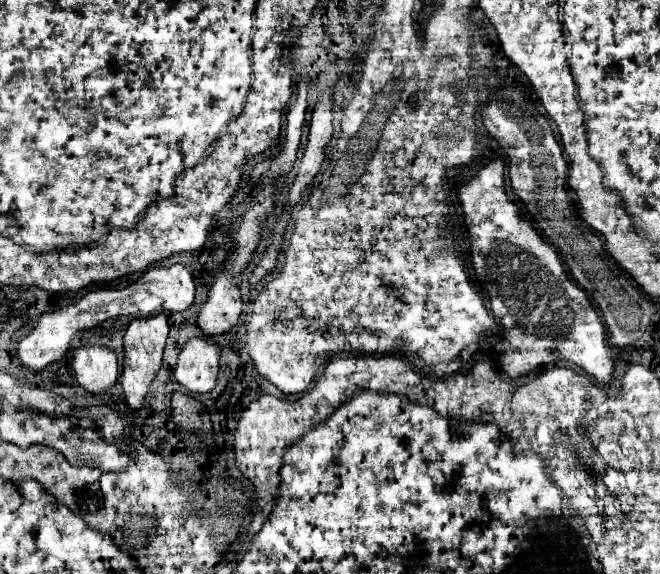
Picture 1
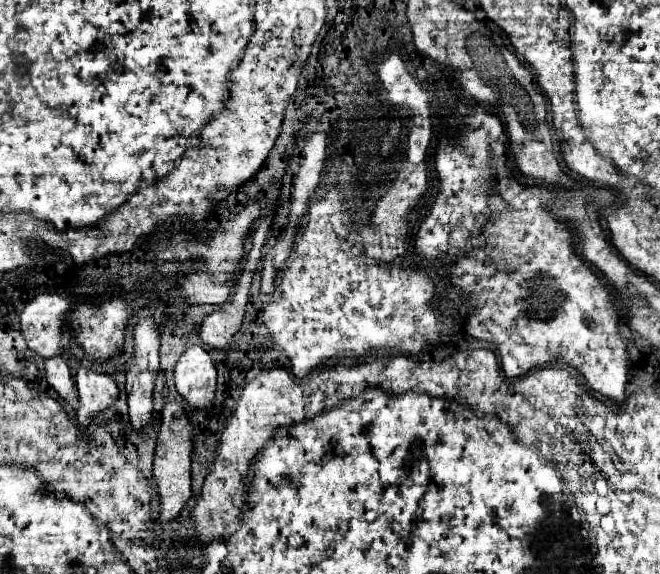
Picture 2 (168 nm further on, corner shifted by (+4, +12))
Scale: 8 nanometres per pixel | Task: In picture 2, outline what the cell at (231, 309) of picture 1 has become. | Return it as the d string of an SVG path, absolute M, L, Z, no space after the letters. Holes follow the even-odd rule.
M246 288L246 300L230 300L230 304L222 304L220 310L210 312L202 322L200 338L214 348L226 346L232 334L238 332L242 324L246 302L248 302L248 288Z

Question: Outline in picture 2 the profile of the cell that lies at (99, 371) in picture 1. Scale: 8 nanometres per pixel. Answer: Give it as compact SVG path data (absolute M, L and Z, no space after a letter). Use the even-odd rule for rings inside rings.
M80 366L76 372L76 388L80 396L80 408L76 414L82 428L90 424L94 414L106 410L118 398L118 388L110 374L92 372L84 366Z

